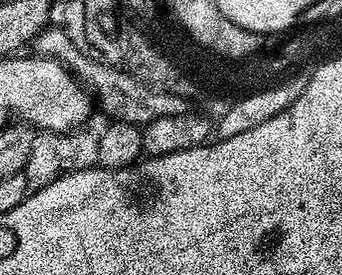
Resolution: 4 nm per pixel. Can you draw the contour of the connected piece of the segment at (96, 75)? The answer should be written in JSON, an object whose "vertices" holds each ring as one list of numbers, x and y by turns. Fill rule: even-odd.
{"vertices":[[50,25,37,36,35,40,36,54,46,55,49,59,58,59,62,65,69,68,78,80,91,92,92,98,106,111,110,120,118,123,130,123,142,128,155,121,155,117,179,117,190,114,190,100,183,95,175,93,159,92,141,83,129,70,117,65,97,63,94,59,88,59,81,50,71,41,71,37,65,32,64,26]]}

